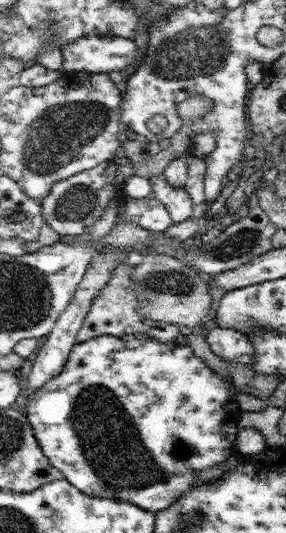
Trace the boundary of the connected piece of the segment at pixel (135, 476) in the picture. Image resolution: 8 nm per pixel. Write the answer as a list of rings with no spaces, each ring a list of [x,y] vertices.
[[[142,333],[122,337],[102,335],[88,339],[84,343],[76,342],[60,375],[52,377],[44,387],[34,391],[28,397],[28,404],[22,409],[28,416],[32,432],[36,436],[44,456],[50,461],[52,467],[62,472],[64,478],[76,489],[90,496],[132,503],[146,511],[157,514],[171,503],[178,501],[187,491],[206,483],[197,480],[198,473],[202,469],[220,465],[227,462],[230,457],[239,455],[235,442],[238,433],[238,417],[240,417],[241,412],[238,404],[236,404],[237,394],[238,391],[232,389],[231,383],[194,355],[192,347],[184,339],[162,343]]]

